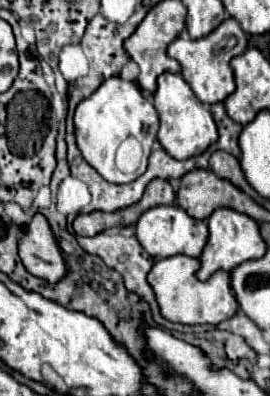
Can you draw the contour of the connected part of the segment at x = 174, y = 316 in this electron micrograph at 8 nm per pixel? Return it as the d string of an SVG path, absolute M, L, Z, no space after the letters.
M176 255L176 257L156 261L154 267L150 269L148 283L154 291L154 297L160 307L160 315L164 319L174 323L186 323L186 325L198 325L198 323L216 325L236 315L238 303L230 289L230 275L226 271L216 271L208 281L200 281L196 277L198 267L200 267L198 259Z

